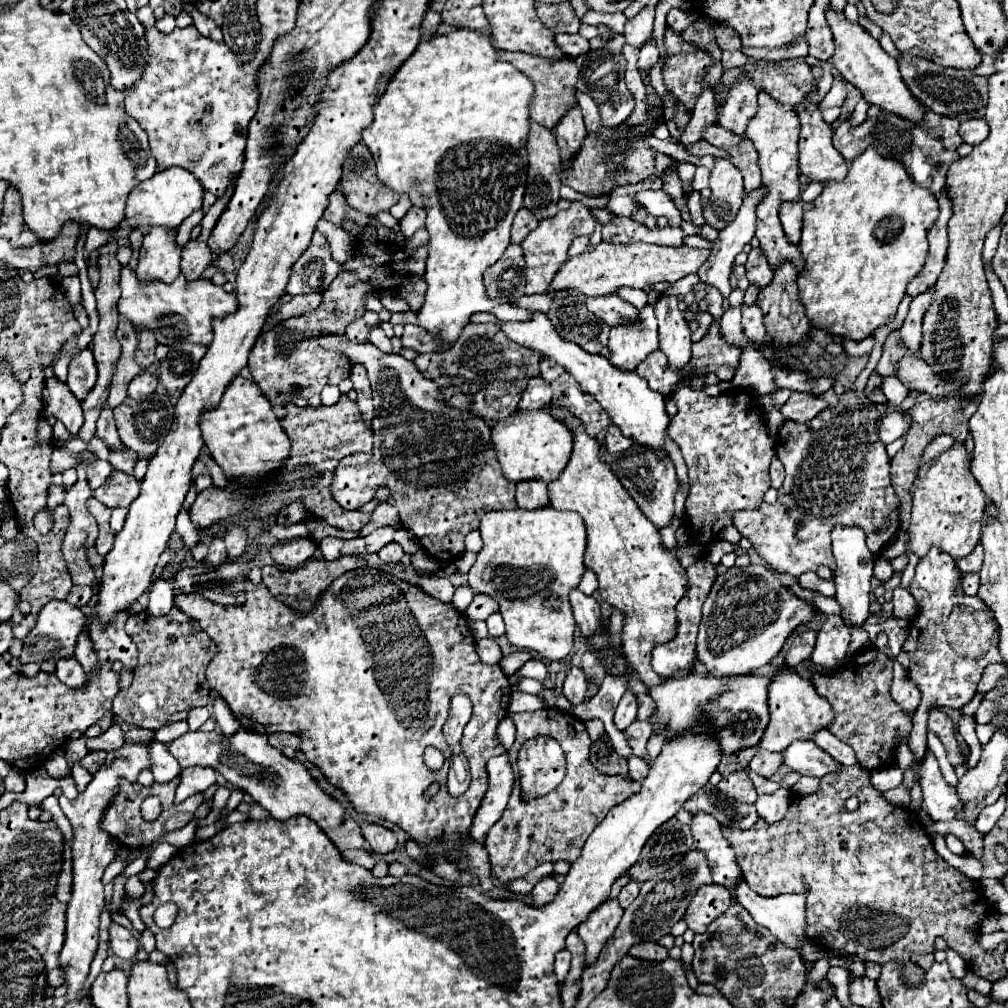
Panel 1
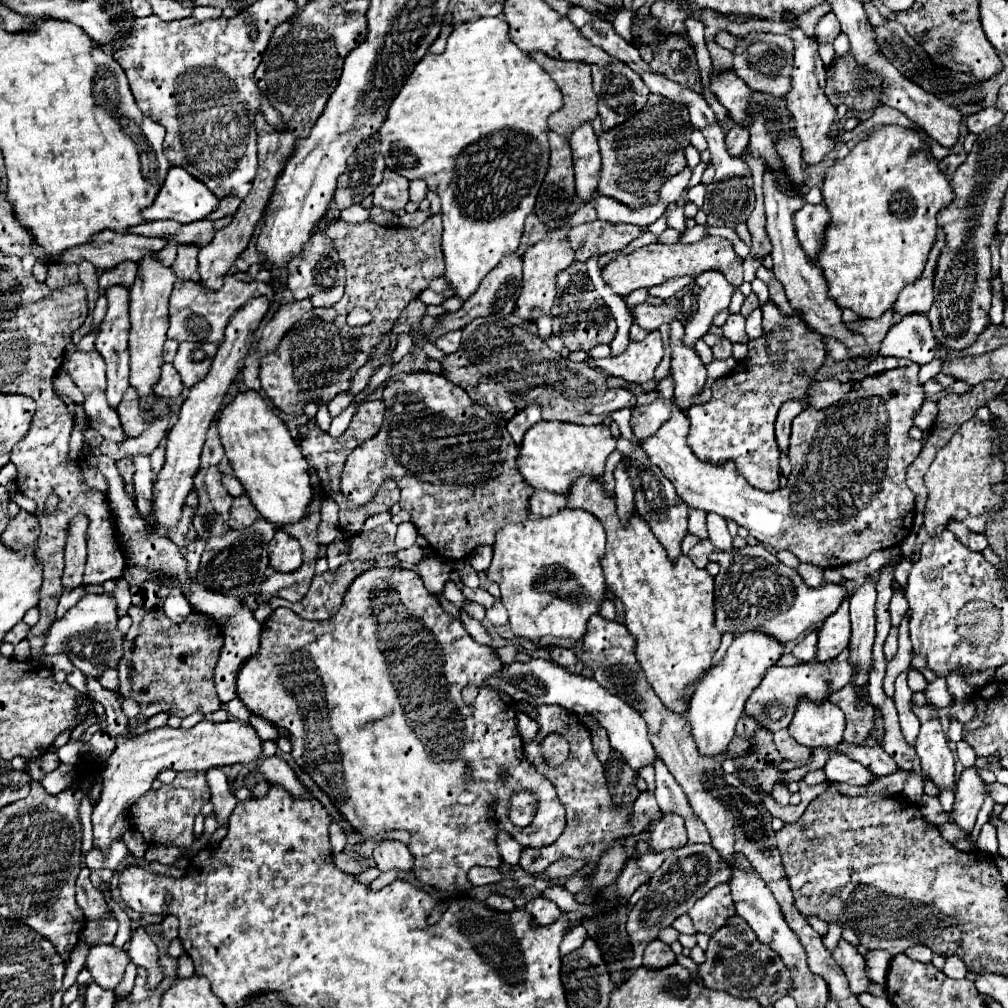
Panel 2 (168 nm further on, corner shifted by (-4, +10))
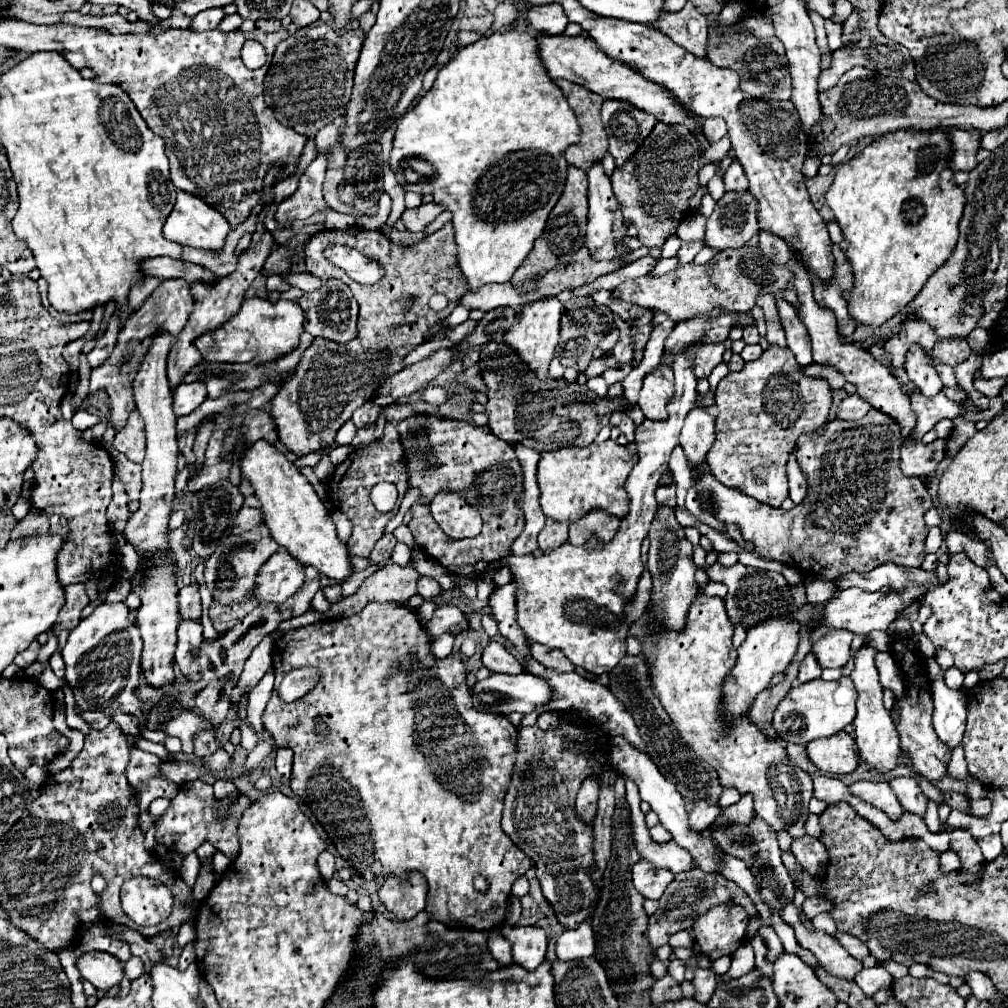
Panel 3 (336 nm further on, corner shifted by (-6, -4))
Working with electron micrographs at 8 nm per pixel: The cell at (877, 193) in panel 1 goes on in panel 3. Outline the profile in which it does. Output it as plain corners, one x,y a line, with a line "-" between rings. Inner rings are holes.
898,130
868,144
862,154
842,162
826,192
826,202
844,234
846,258
852,264
854,286
844,292
850,316
866,326
882,326
922,290
928,276
946,262
958,240
958,222
964,210
964,190
952,182
952,170
940,154
952,154
950,142
940,132

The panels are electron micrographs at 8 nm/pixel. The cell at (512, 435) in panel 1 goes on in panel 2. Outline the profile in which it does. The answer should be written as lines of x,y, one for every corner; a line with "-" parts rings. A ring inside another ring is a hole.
540,422
524,434
524,444
520,446
518,456
518,468
532,488
566,496
576,478
580,476
602,480
606,460
614,450
616,450
616,438
604,424
576,426
560,422

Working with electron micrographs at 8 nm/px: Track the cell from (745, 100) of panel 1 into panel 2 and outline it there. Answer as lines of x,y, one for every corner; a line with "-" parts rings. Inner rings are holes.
732,126
732,130
726,136
726,150
728,150
728,154
734,156
734,158
740,158
746,148
748,148
748,132
744,132
744,128

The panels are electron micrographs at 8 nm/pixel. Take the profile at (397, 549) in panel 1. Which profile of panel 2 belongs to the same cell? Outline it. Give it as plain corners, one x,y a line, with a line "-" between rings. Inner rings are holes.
412,546
412,548
406,548
406,550
396,552
396,558
398,558
404,566
412,568
412,566
418,566
418,564
420,564
420,560
424,558
424,552
422,552
422,548

